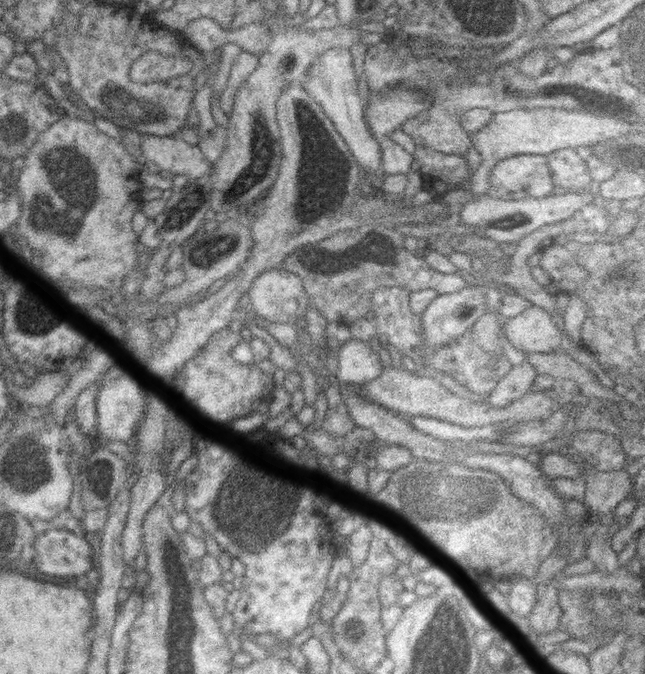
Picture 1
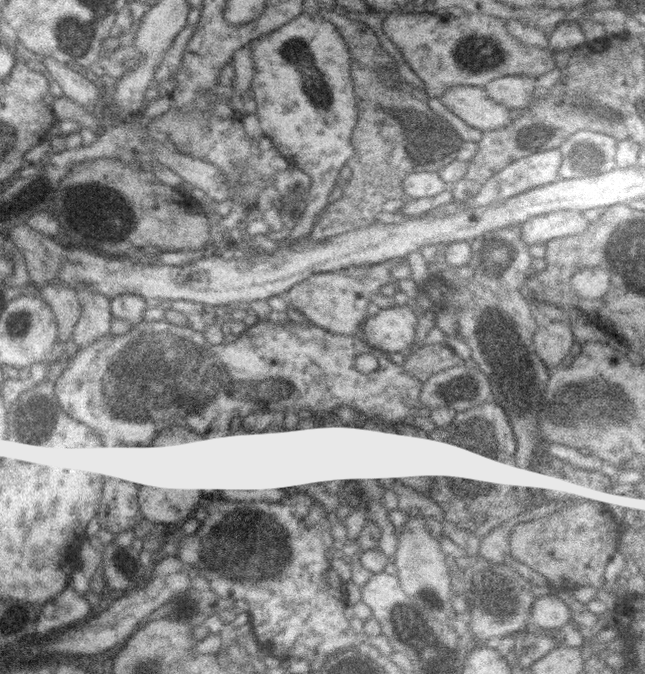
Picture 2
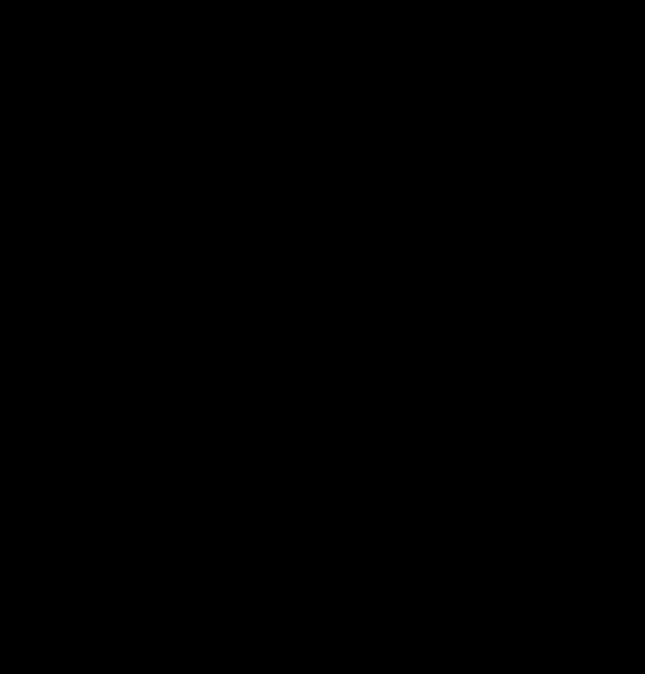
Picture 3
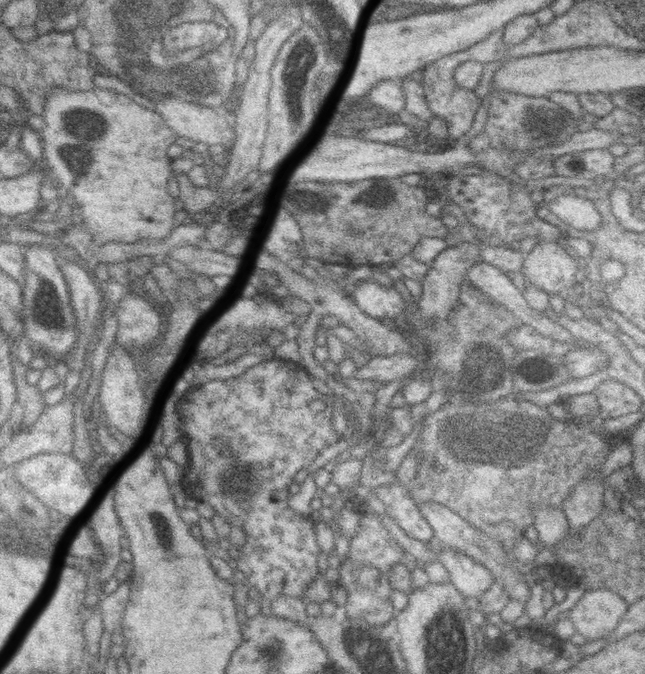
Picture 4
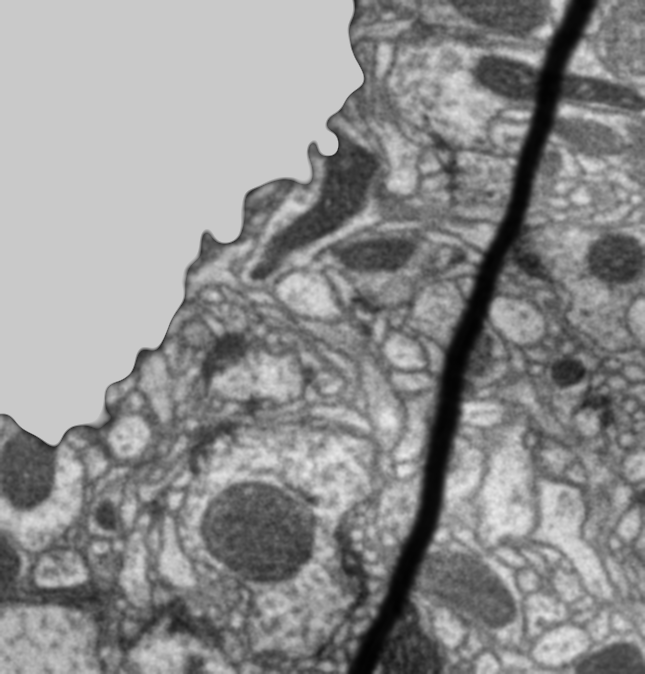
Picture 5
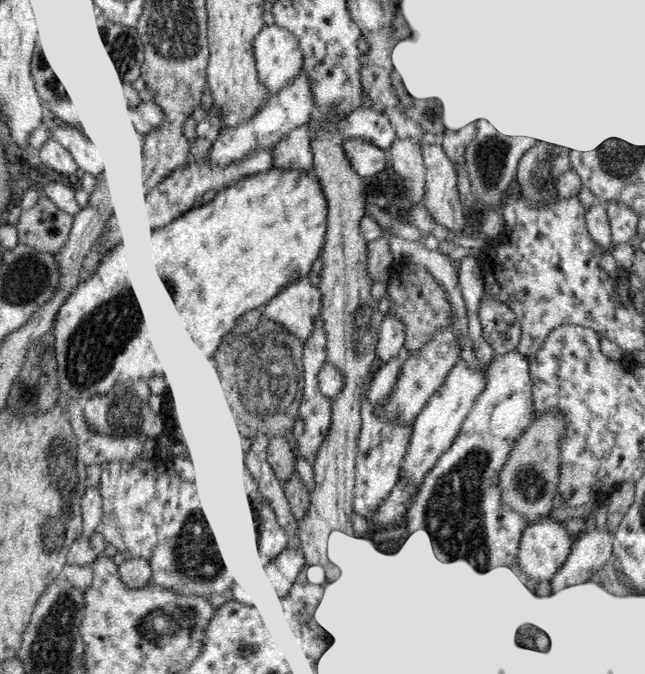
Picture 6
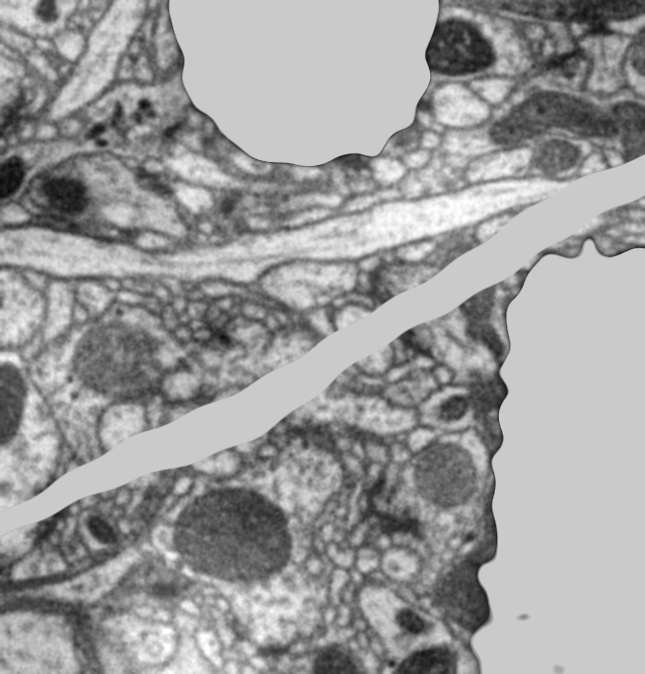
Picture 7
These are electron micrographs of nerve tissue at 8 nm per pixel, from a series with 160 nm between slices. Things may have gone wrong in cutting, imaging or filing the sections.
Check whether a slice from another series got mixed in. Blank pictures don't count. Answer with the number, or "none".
6

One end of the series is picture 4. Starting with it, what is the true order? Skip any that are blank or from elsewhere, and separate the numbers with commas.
4, 1, 5, 7, 2

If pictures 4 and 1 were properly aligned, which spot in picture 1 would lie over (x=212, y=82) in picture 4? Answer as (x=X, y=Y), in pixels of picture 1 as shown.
(x=176, y=107)

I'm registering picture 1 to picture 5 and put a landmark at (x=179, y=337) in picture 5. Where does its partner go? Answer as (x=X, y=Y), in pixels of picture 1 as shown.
(x=156, y=356)

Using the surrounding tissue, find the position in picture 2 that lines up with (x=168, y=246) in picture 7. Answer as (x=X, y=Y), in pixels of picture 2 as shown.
(x=195, y=263)

